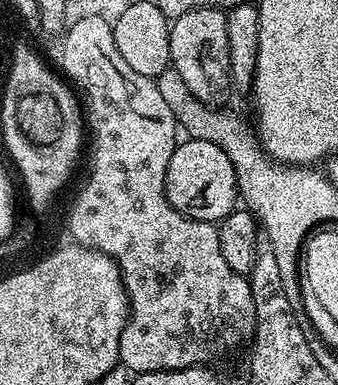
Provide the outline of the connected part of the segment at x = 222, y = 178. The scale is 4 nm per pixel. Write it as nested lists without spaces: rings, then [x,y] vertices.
[[[188,138],[177,145],[166,168],[164,191],[166,200],[178,212],[203,222],[218,224],[238,206],[234,164],[230,164],[230,156],[226,156],[218,144],[210,144],[210,140]]]

